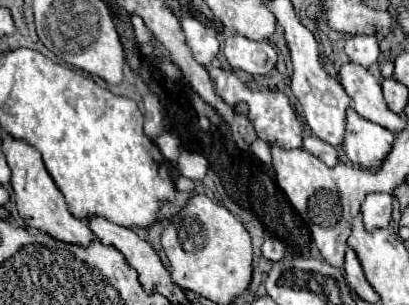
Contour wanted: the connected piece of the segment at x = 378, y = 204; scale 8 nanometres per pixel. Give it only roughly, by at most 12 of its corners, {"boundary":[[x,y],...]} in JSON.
{"boundary":[[366,194],[360,214],[364,228],[388,228],[392,194]]}

